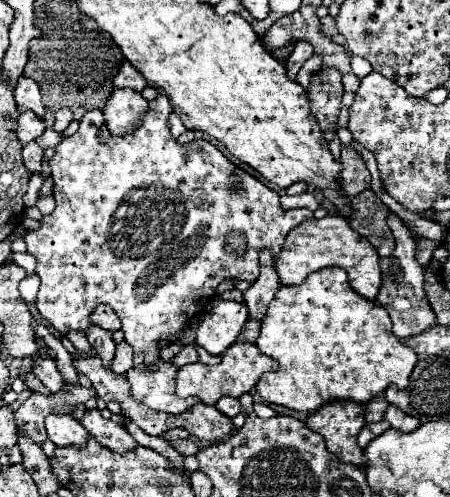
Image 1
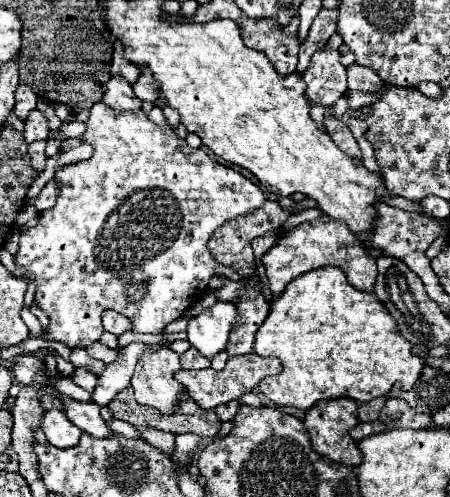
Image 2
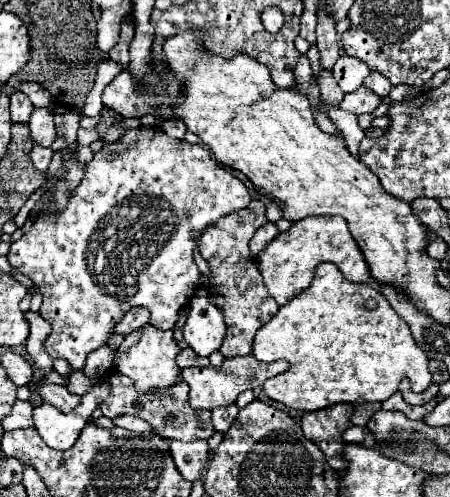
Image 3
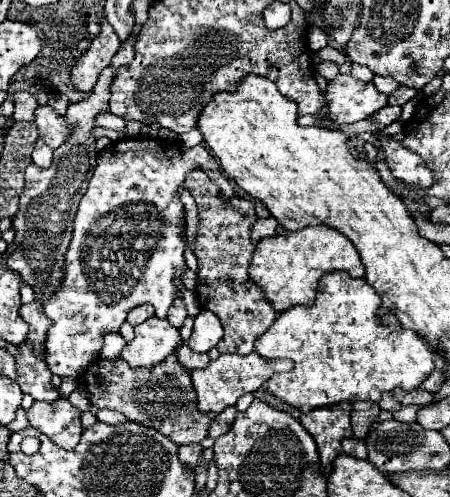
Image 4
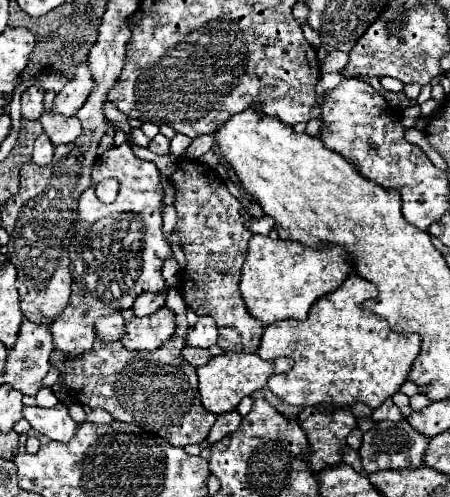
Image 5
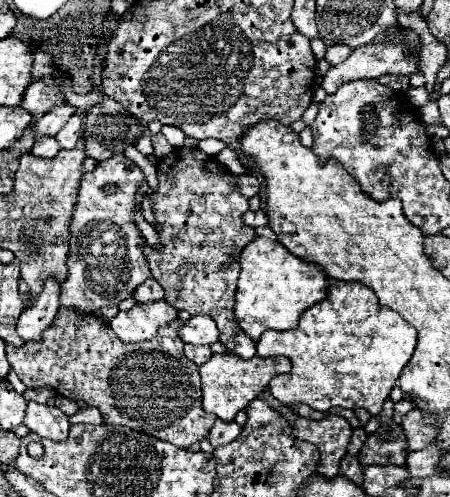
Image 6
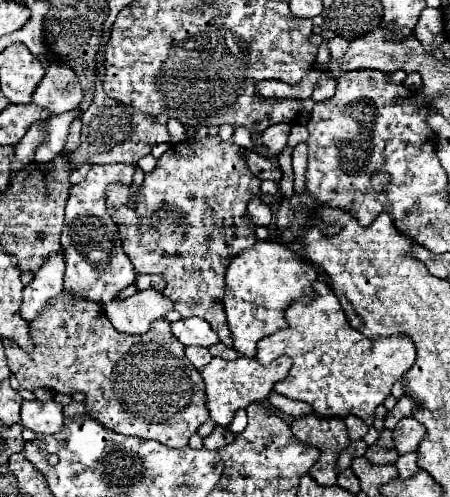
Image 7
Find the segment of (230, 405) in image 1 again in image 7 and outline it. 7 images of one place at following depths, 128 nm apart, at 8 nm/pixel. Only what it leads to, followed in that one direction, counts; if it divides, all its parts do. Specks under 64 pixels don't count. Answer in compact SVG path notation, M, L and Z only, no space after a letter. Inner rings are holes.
M216 426L214 432L212 432L210 436L204 438L204 446L206 446L208 450L218 450L218 448L230 444L232 440L234 440L234 432L230 432L228 428L220 428L220 426Z

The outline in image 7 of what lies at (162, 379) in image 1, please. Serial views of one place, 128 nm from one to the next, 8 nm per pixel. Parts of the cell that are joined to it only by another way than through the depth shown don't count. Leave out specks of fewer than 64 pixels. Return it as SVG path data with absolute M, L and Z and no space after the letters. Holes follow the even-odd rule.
M156 290L136 292L126 300L114 298L104 306L112 326L122 334L144 334L152 322L164 318L172 310L172 302Z

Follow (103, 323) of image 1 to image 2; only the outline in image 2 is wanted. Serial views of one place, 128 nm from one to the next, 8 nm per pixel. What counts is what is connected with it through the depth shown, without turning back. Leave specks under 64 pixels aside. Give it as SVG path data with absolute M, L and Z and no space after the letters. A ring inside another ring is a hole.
M106 310L104 316L102 316L102 322L104 322L104 330L112 332L116 336L120 336L122 332L130 330L130 320L124 318L122 314L116 314L114 310Z

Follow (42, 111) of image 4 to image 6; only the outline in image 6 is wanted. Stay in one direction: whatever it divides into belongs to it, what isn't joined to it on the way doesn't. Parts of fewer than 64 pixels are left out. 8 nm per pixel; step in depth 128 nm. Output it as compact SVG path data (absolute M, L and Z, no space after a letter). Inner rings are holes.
M74 114L54 138L58 140L58 144L60 144L62 148L72 150L72 148L76 146L76 142L78 142L80 134L82 134L82 118L80 118L78 114Z

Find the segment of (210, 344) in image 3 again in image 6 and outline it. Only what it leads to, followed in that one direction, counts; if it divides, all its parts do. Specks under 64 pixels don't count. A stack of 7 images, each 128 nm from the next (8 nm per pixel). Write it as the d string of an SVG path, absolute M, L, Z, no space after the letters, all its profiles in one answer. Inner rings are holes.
M196 314L192 316L182 328L180 328L180 338L186 344L214 344L218 342L218 328L216 322L210 316Z

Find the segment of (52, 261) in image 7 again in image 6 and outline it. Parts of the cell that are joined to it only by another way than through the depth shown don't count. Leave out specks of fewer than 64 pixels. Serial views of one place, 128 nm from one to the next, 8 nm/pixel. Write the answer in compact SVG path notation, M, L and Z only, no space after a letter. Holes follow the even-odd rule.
M48 278L44 284L44 290L40 292L40 296L36 298L34 306L26 308L20 314L18 320L18 336L24 342L32 342L32 340L40 340L44 328L52 326L56 312L58 312L58 296L60 296L60 286L56 284L54 278Z

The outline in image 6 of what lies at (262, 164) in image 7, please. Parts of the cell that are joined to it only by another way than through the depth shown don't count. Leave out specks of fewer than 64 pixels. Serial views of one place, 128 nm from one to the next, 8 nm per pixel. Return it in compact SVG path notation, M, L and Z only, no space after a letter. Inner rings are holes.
M224 148L220 154L216 154L216 160L218 160L220 164L224 164L224 168L230 170L232 174L246 174L246 168L238 162L236 152L230 150L230 148Z

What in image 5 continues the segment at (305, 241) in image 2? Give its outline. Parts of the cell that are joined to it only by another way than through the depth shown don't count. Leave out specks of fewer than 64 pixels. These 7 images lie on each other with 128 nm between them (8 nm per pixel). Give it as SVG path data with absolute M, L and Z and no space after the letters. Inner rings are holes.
M254 234L248 244L248 256L242 268L240 292L248 312L252 312L262 324L272 324L286 318L304 320L310 306L320 296L334 292L342 280L352 274L352 260L344 256L344 248L304 248L290 240L272 240L262 234Z

